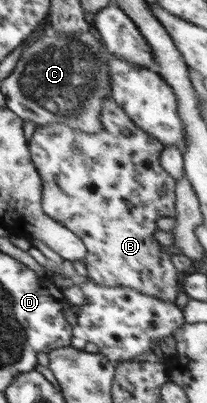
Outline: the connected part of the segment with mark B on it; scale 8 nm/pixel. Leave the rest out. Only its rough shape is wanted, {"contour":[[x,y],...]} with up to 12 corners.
{"contour":[[112,97],[28,148],[91,282],[175,302],[165,147]]}

